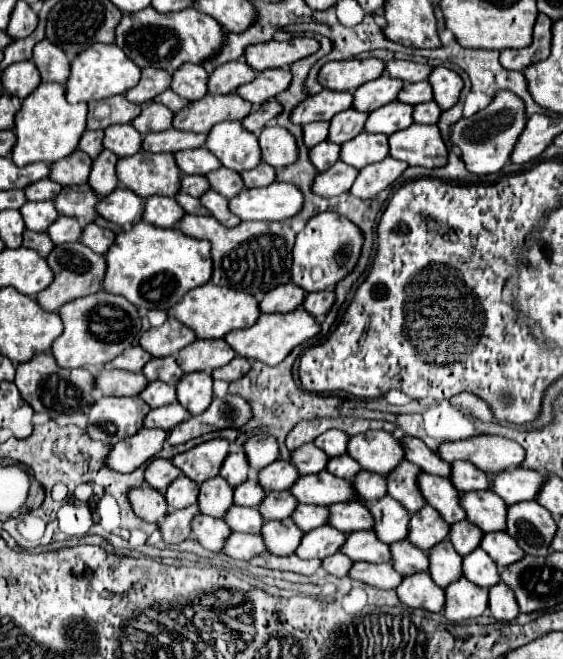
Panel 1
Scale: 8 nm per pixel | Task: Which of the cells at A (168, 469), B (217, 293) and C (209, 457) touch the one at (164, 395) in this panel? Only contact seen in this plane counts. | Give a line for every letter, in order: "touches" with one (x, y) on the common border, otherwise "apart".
A: apart
B: apart
C: apart

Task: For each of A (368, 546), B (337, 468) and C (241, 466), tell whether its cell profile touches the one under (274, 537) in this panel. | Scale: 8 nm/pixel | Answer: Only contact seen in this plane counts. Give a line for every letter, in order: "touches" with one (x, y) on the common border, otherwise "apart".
A: apart
B: apart
C: apart

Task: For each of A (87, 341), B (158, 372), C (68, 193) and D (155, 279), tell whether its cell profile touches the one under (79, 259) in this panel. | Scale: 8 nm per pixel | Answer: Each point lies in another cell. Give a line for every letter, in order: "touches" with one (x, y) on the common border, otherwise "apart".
A: touches (78, 297)
B: apart
C: apart
D: touches (104, 271)

